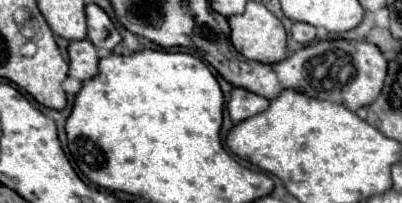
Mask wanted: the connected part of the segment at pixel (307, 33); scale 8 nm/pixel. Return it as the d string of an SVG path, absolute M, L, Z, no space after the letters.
M295 22L293 28L291 28L291 36L301 42L301 44L309 44L311 40L315 40L315 34L317 34L317 28L311 26L311 24L303 24L303 22Z

